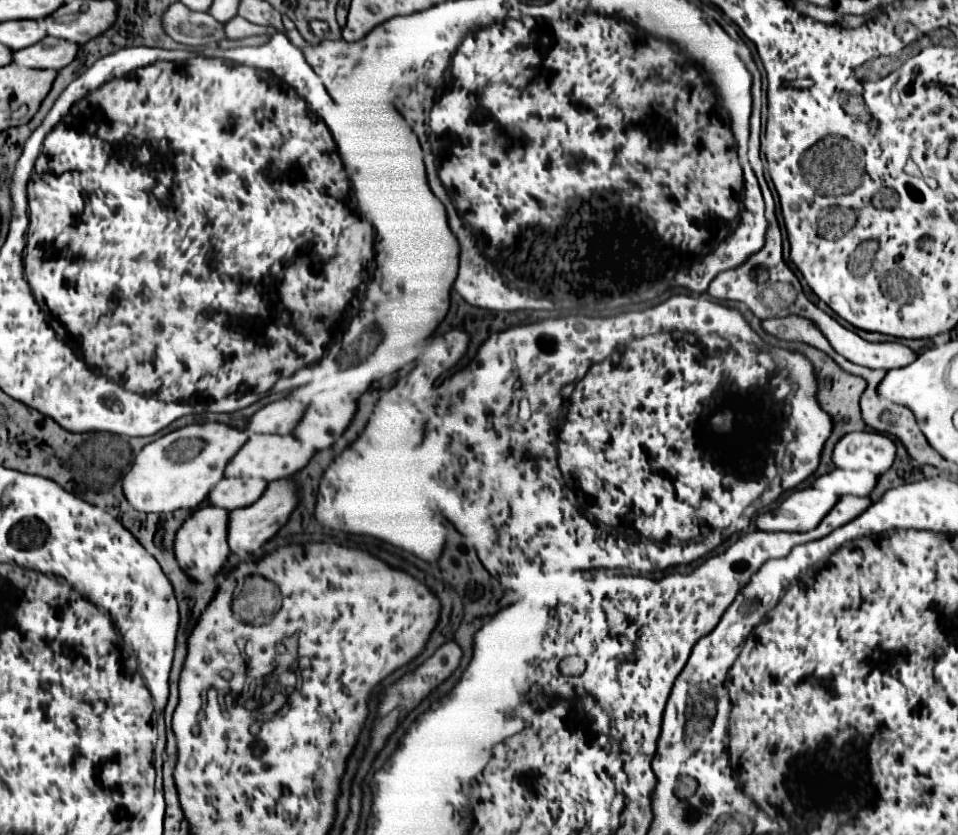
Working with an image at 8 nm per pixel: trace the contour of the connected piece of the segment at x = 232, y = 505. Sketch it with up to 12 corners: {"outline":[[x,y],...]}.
{"outline":[[223,477],[209,493],[211,505],[239,509],[257,501],[267,481]]}

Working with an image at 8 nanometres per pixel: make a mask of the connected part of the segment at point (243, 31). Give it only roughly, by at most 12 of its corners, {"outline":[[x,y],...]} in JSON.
{"outline":[[243,17],[225,23],[231,39],[273,35],[271,27],[257,27]]}

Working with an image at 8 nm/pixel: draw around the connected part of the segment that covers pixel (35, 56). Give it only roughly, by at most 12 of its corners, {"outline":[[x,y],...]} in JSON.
{"outline":[[65,39],[43,41],[13,53],[13,63],[63,69],[79,51]]}

